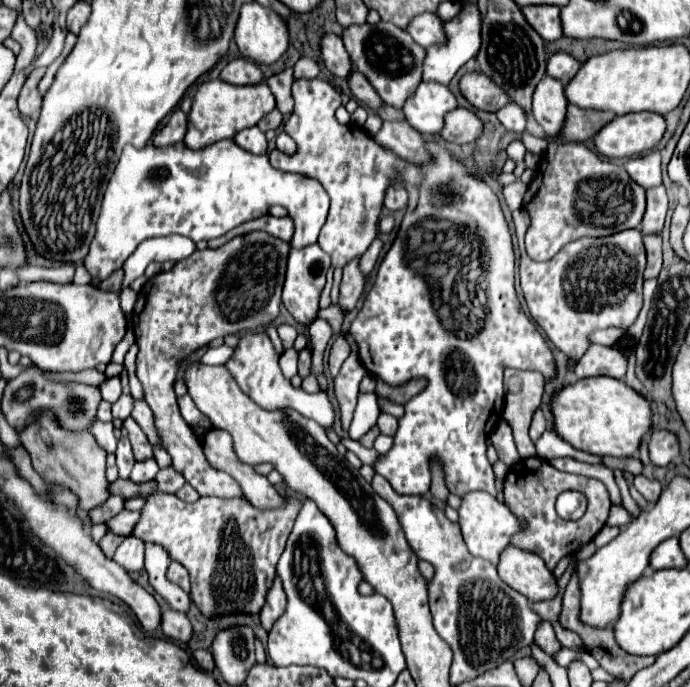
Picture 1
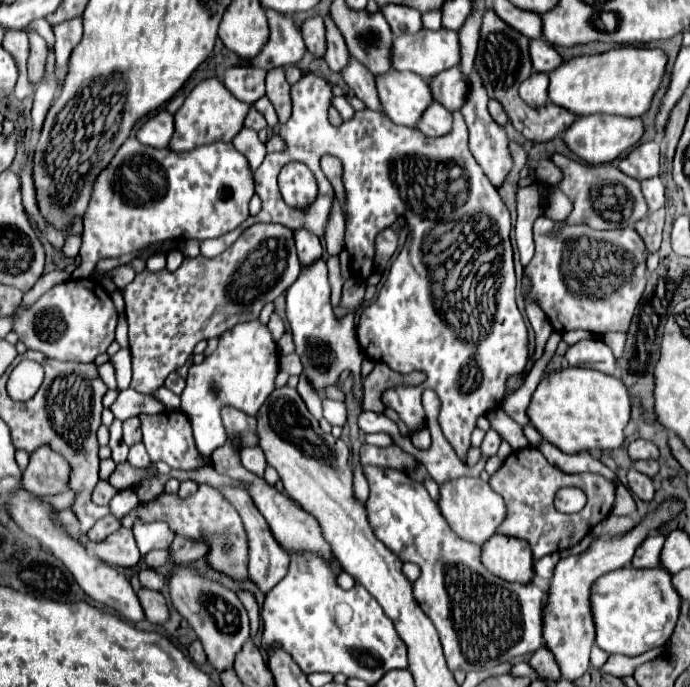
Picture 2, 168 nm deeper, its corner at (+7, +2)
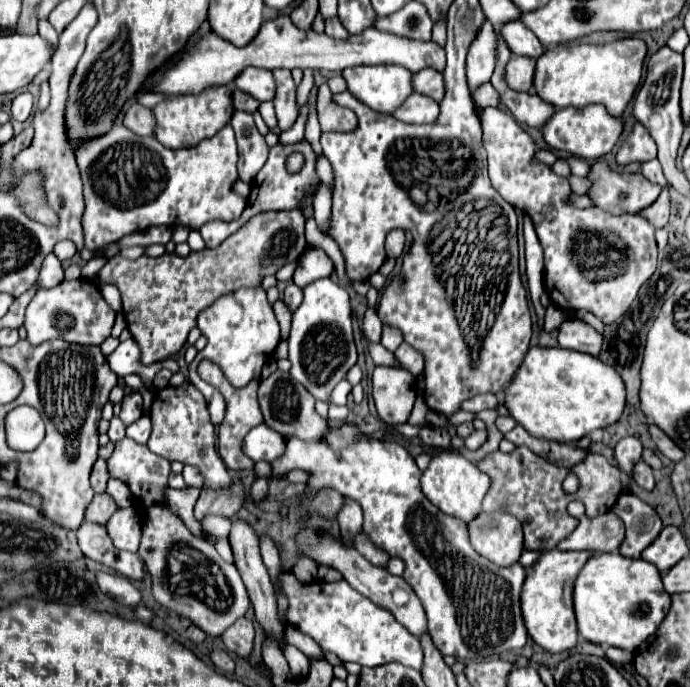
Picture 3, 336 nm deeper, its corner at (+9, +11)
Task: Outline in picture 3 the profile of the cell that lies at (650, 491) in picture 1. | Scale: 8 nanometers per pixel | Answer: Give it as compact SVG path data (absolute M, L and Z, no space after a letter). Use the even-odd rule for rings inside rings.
M639 461L635 467L633 467L633 479L639 487L651 491L655 487L655 479L653 479L653 471L651 467L645 463L645 461Z

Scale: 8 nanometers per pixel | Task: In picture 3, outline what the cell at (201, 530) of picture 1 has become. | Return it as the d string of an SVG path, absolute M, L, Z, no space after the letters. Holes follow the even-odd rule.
M185 381L181 387L165 387L157 391L149 417L153 421L153 433L147 447L152 452L169 461L197 467L203 473L203 487L209 491L217 493L221 489L231 489L231 475L215 449L215 427L207 417L207 403L189 381Z

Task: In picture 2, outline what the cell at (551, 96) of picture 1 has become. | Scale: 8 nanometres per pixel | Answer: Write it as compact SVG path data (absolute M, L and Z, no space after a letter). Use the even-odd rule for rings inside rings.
M533 72L529 78L521 82L519 96L529 106L543 106L547 102L547 86L549 86L549 74Z

